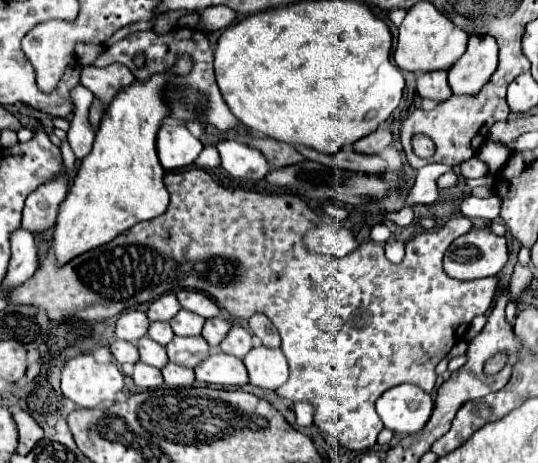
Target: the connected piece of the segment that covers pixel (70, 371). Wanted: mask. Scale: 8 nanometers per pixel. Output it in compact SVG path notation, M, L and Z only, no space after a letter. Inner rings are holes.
M91 353L69 359L61 373L61 391L79 407L99 407L123 389L123 375L115 363L99 363Z

